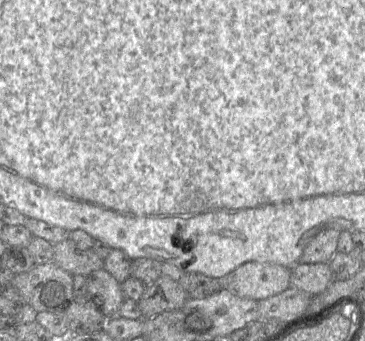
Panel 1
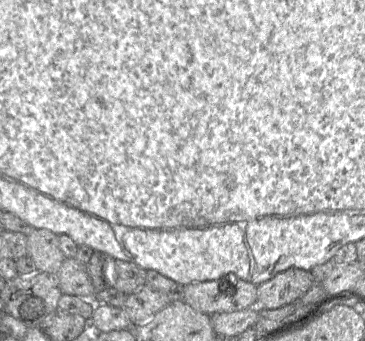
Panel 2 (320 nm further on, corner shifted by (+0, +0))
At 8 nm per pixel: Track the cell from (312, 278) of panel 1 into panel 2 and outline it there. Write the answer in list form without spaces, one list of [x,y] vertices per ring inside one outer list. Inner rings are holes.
[[[288,269],[257,286],[258,309],[277,309],[299,300],[314,284],[310,271]]]

